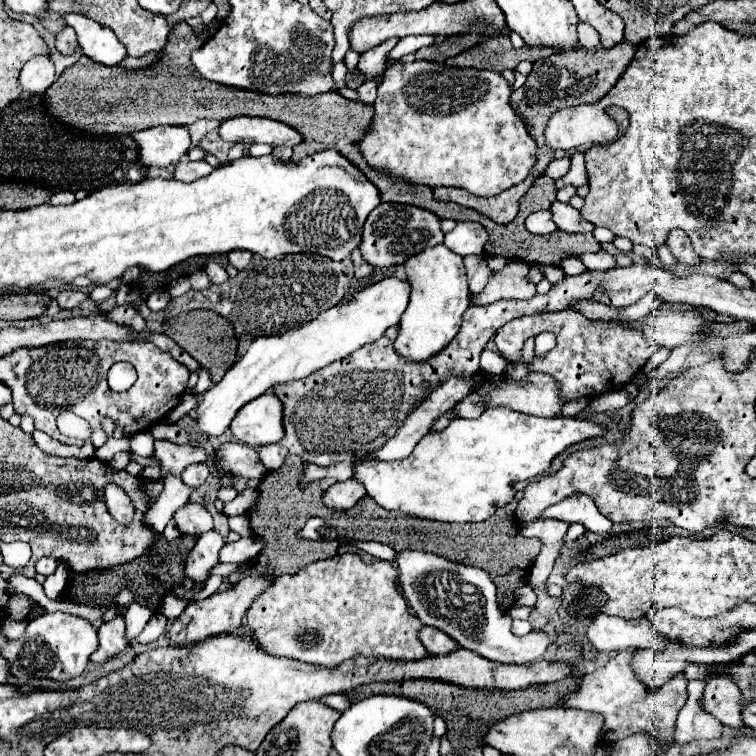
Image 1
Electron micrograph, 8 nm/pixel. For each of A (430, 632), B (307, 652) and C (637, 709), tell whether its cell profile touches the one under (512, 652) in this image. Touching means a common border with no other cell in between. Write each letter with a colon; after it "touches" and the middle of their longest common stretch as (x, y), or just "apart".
A: touches (444, 632)
B: touches (405, 596)
C: apart

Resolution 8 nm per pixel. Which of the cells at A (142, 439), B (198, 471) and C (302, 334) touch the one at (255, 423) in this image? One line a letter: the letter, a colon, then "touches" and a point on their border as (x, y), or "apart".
A: apart
B: apart
C: touches (244, 405)

